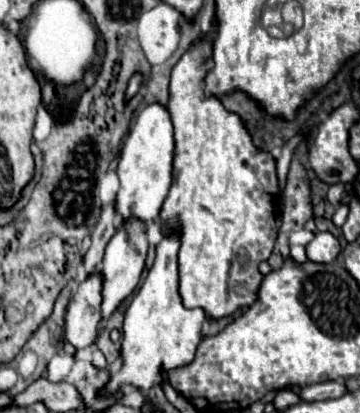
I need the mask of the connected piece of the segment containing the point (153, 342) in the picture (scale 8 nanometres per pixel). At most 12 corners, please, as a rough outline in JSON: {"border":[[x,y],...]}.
{"border":[[176,235],[124,317],[120,369],[100,389],[152,389],[194,361],[202,309],[178,295]]}

